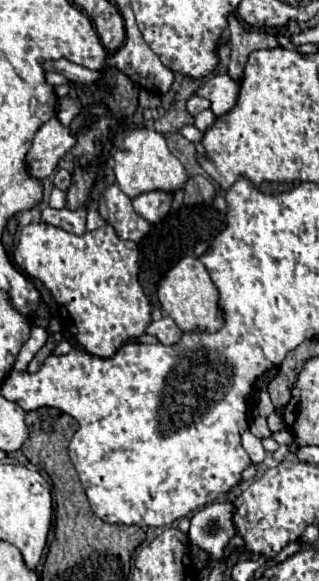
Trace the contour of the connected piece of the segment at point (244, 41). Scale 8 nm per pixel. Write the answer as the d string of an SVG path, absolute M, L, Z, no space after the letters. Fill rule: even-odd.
M230 16L230 46L232 46L232 56L230 56L230 68L228 74L232 80L240 80L244 74L244 66L248 60L248 54L254 50L262 48L276 48L278 40L272 34L264 32L248 32L240 26L240 22Z

